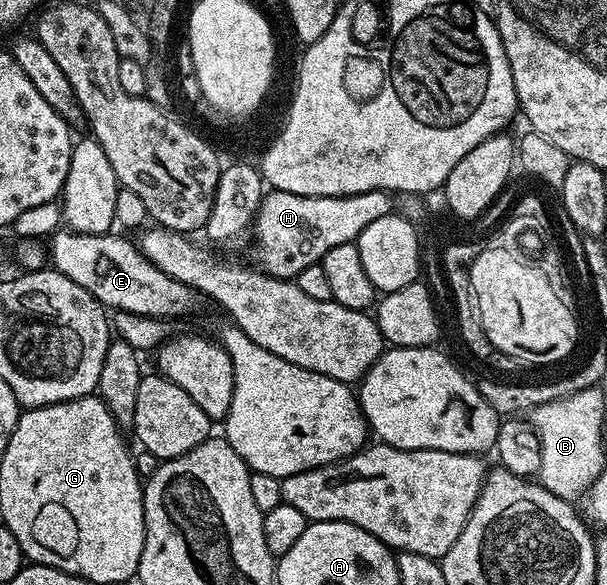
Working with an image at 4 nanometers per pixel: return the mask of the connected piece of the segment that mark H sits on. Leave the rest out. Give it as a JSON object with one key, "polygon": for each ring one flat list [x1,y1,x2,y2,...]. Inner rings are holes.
{"polygon":[[269,189,260,201,260,211,254,223,256,250,260,253,259,269,274,278,296,279,302,268,320,263,330,248,355,242,366,224,374,224,374,220,382,220,382,216,393,213,392,201,393,195,386,190,339,198,298,196,294,192]]}

